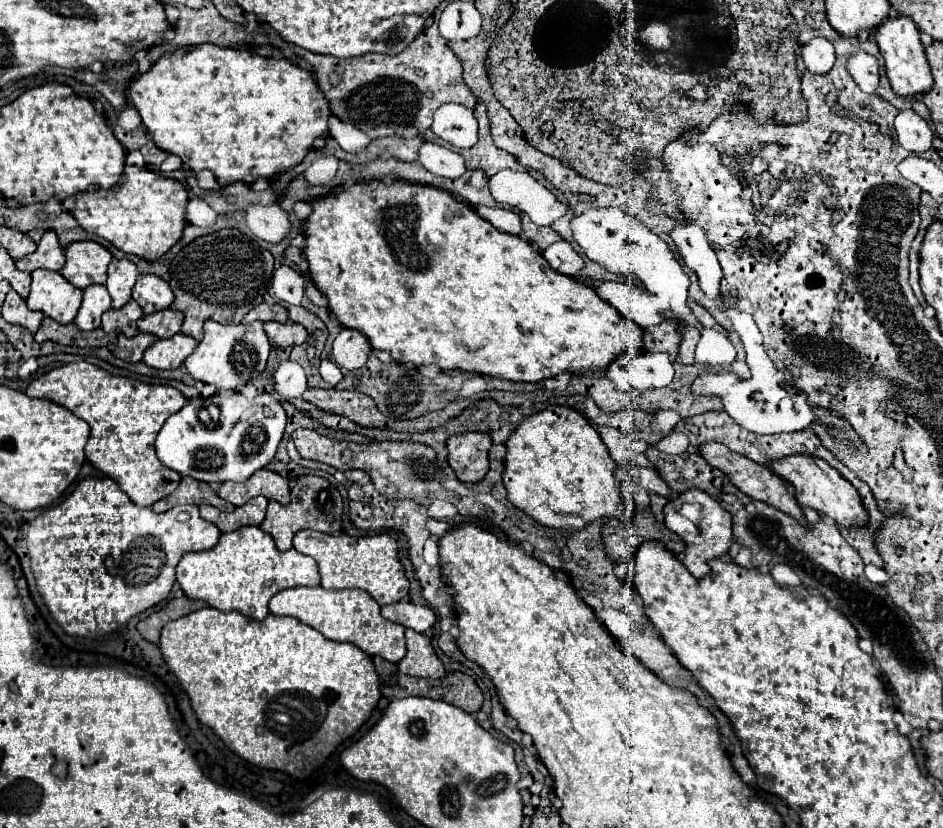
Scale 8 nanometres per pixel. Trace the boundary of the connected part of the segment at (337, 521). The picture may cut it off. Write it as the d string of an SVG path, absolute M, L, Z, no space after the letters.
M314 475L298 477L294 487L292 487L290 505L280 505L278 501L270 501L266 519L262 521L260 527L274 537L278 551L288 551L290 545L292 545L292 537L300 529L314 529L314 531L322 531L322 533L328 533L328 535L340 533L340 527L342 527L342 497L340 497L338 489L332 487L322 477L314 477Z

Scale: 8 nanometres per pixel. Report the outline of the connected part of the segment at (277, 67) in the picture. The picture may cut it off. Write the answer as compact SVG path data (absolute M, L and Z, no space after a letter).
M204 43L204 45L196 45L192 49L178 49L176 53L172 55L164 55L158 63L152 65L152 69L148 73L142 73L136 81L130 83L130 89L128 89L128 101L136 107L136 111L140 113L142 117L142 123L144 127L148 129L148 133L154 135L154 143L166 151L166 153L172 153L172 155L178 155L182 159L184 165L188 165L194 173L202 171L202 169L208 169L214 173L216 181L220 185L230 185L234 181L242 181L246 185L252 185L256 179L270 179L274 175L280 175L292 167L296 167L298 163L302 163L302 159L306 157L308 151L314 149L314 139L318 137L328 137L328 117L332 115L330 113L330 103L326 101L324 93L318 89L316 81L312 79L312 73L306 71L306 69L300 69L296 65L292 65L290 61L286 59L266 59L266 57L260 57L260 55L254 55L250 53L248 49L224 49L224 47L218 47L218 45L210 45L210 43Z

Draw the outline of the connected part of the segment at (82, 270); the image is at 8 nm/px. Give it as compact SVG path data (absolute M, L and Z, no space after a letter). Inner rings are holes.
M76 241L66 247L66 265L62 277L66 277L78 289L86 289L94 283L106 281L106 267L112 261L108 249L94 241Z

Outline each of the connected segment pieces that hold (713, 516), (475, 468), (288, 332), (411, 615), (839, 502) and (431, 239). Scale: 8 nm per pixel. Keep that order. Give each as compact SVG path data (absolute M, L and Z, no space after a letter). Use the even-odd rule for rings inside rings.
M688 489L686 493L682 493L676 501L670 501L666 507L664 507L664 515L666 515L666 527L674 533L678 533L678 537L682 537L686 549L682 553L682 563L684 567L696 577L696 579L702 579L710 567L708 567L708 561L714 559L714 557L722 557L728 553L730 545L732 545L732 515L722 509L710 495L702 493L700 489ZM682 503L700 503L702 505L702 519L700 523L690 523L688 519L684 519L676 507L682 505ZM668 505L674 505L674 507L668 507Z
M462 433L448 439L448 463L464 483L478 483L488 473L488 449L492 439L486 433Z
M264 323L264 333L268 335L270 343L272 345L278 345L278 347L294 347L294 345L302 345L308 337L306 329L298 323Z
M400 601L400 603L392 603L392 605L384 605L382 615L388 621L410 627L418 633L426 633L436 621L436 613L432 607L416 605L412 601Z
M792 455L772 461L770 469L794 487L794 499L802 509L812 509L820 515L826 515L846 529L864 527L868 523L868 511L864 509L858 491L846 479L842 479L840 473L832 469L826 461L810 455Z
M378 181L376 189L370 189L370 183L362 183L362 185L354 183L352 187L342 189L338 197L326 195L326 197L314 199L312 215L306 219L304 257L308 261L308 271L312 281L328 297L328 309L336 315L336 319L344 327L356 329L362 335L366 335L374 349L388 351L392 355L392 361L398 361L398 363L412 363L414 367L436 363L442 371L458 369L458 371L490 375L490 377L508 379L508 381L538 383L548 377L556 377L564 371L570 375L588 373L588 371L604 373L610 361L614 361L614 357L620 357L622 353L628 353L630 349L644 349L642 327L638 327L628 317L622 317L614 307L602 301L592 287L582 285L572 277L556 273L554 269L550 269L542 253L534 249L528 241L520 239L518 235L498 231L492 223L482 219L470 205L462 203L452 193L432 185L400 183L400 181L386 185L384 181Z

